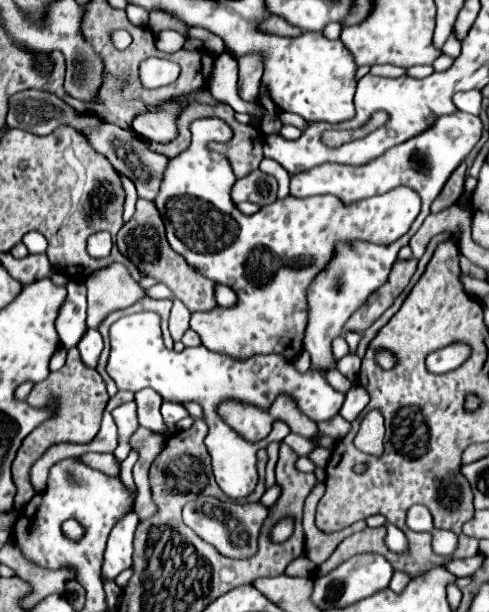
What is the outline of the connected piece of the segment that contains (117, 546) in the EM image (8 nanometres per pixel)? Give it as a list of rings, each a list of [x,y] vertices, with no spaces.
[[[132,512],[128,514],[128,518],[122,518],[110,532],[102,564],[104,580],[114,580],[122,570],[132,566],[132,538],[136,526],[138,526],[138,516],[136,512]]]

